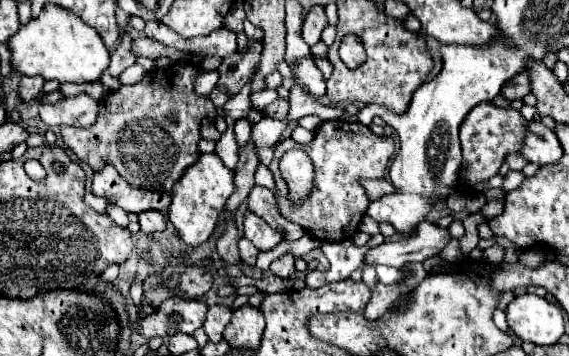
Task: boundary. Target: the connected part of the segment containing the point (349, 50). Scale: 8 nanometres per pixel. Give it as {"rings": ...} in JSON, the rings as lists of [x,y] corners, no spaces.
{"rings":[[[346,35],[342,39],[342,45],[340,45],[340,53],[342,53],[342,63],[350,69],[354,67],[360,67],[364,63],[364,49],[362,49],[362,43],[358,37],[354,35]]]}

